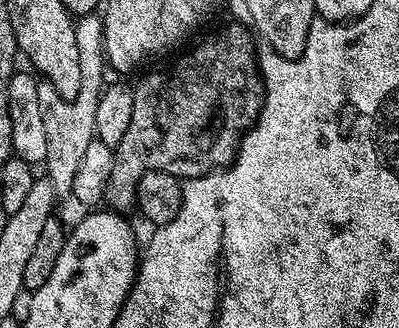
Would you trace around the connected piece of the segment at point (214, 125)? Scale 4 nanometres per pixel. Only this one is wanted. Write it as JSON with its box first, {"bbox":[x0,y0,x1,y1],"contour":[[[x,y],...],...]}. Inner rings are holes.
{"bbox":[103,25,263,211],"contour":[[[244,25],[225,26],[220,33],[193,46],[184,57],[177,58],[168,69],[144,72],[144,77],[139,82],[134,82],[133,115],[129,118],[129,127],[125,130],[121,143],[113,147],[115,162],[103,196],[103,201],[111,204],[108,206],[112,210],[127,211],[127,208],[135,205],[137,183],[141,175],[149,171],[161,171],[186,179],[200,177],[234,162],[244,133],[259,118],[263,106],[263,78],[259,72],[256,38],[252,30]]]}

